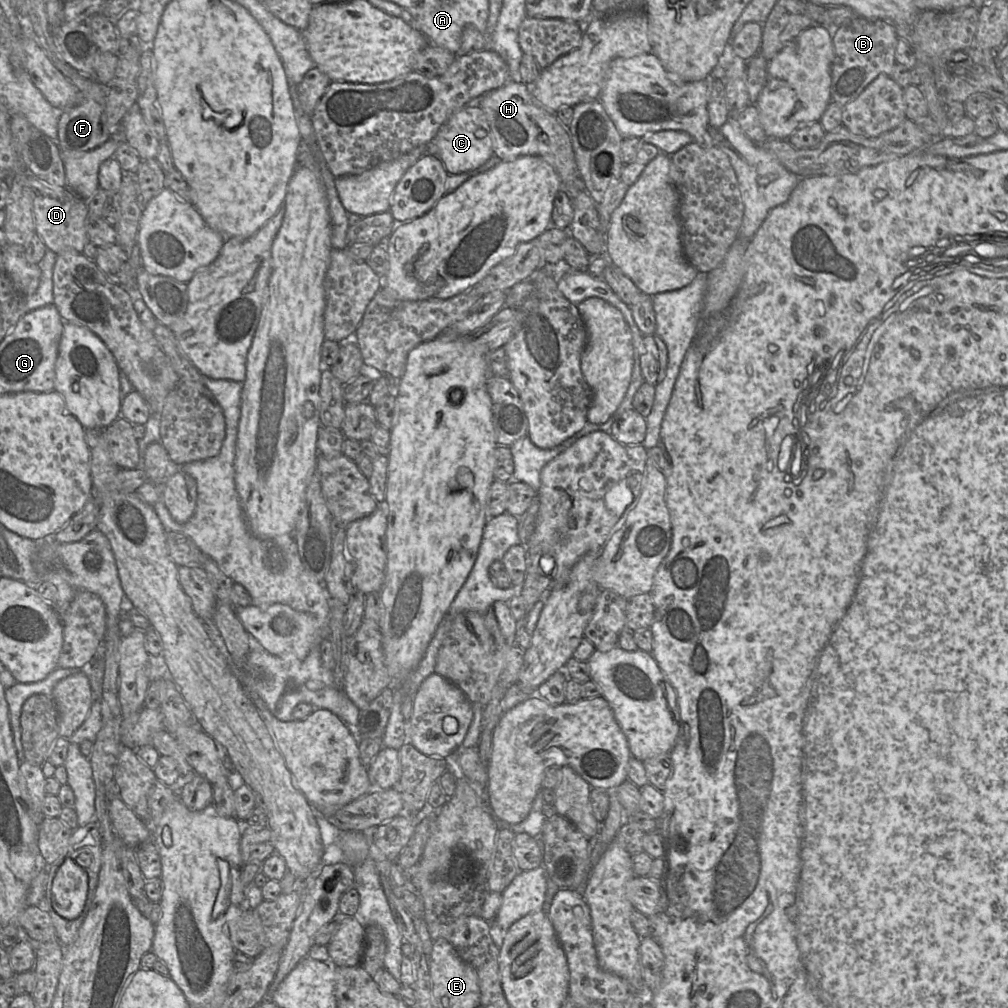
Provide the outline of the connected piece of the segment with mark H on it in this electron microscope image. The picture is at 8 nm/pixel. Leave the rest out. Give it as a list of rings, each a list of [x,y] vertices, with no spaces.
[[[509,79],[500,88],[491,90],[474,100],[476,100],[475,105],[479,106],[487,117],[495,156],[502,161],[510,161],[525,155],[540,156],[560,176],[562,181],[560,190],[565,189],[571,198],[586,192],[567,127],[560,123],[556,112],[548,110],[535,98],[529,85]]]

